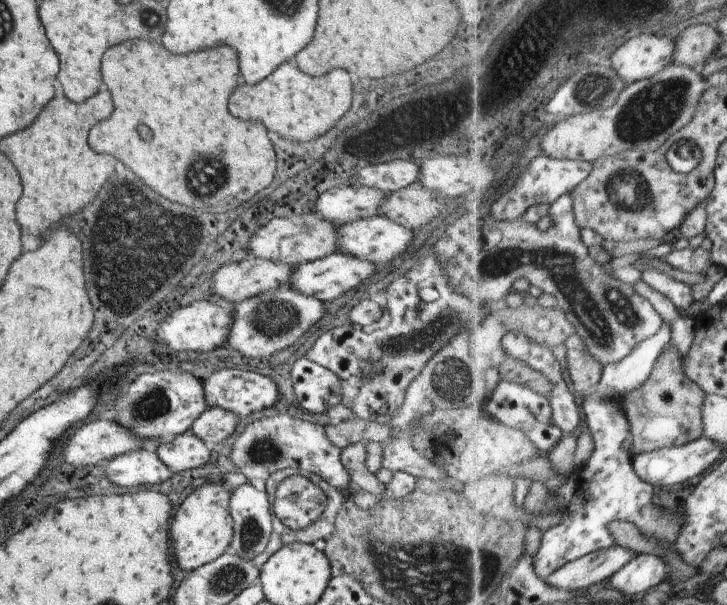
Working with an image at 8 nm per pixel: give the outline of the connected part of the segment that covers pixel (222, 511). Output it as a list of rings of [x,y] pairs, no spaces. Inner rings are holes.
[[[208,484],[194,489],[190,496],[178,507],[174,518],[169,523],[169,538],[174,543],[175,553],[172,554],[178,566],[183,571],[192,572],[217,560],[229,551],[234,524],[230,512],[230,490],[222,484]]]

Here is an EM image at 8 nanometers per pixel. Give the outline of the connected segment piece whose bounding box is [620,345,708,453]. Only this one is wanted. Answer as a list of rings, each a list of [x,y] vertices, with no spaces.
[[[673,345],[662,352],[662,356],[658,358],[658,362],[654,366],[654,374],[650,376],[650,380],[646,380],[640,388],[636,388],[634,392],[626,394],[624,400],[620,400],[620,402],[624,402],[622,408],[626,410],[630,424],[632,424],[632,433],[635,437],[634,452],[654,452],[657,449],[696,442],[696,440],[705,437],[703,407],[707,396],[707,393],[696,382],[690,380],[684,372],[682,358],[680,358],[680,352],[676,346]]]

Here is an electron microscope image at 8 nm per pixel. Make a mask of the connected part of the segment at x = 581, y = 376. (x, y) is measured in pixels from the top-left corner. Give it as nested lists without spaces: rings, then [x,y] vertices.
[[[579,333],[574,334],[566,345],[568,369],[575,389],[585,397],[594,387],[600,385],[605,372],[604,364],[588,350],[586,340]]]

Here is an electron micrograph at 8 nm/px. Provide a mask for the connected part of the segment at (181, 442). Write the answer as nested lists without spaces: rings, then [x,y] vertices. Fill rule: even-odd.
[[[185,433],[160,443],[156,456],[170,472],[177,473],[204,466],[210,460],[210,451],[200,438]]]

